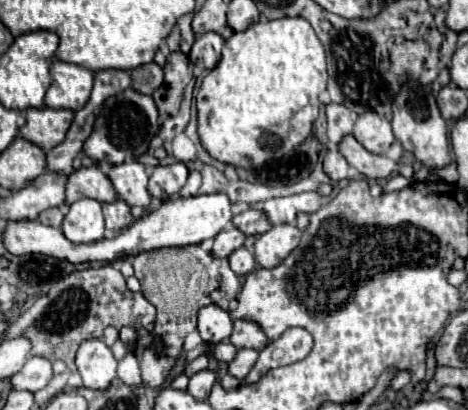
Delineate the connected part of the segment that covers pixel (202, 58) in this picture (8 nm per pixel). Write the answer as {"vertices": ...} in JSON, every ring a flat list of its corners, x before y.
{"vertices":[[205,33,195,39,195,45,193,45,189,57,197,67,211,71,217,65,217,61,221,59,223,43,225,41,219,33]]}

